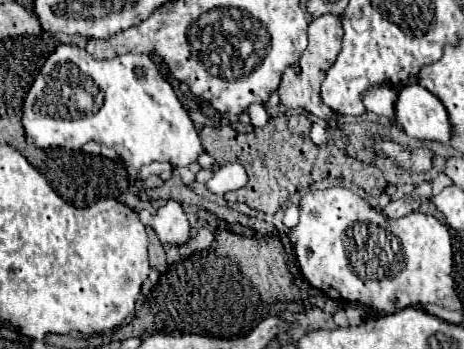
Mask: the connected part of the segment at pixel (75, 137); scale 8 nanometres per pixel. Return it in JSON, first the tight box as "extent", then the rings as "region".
{"extent":[21,44,203,180],"region":[[[59,44],[43,62],[43,70],[39,70],[39,78],[31,84],[27,98],[23,102],[23,118],[21,124],[25,128],[25,136],[37,148],[71,148],[77,150],[87,142],[95,140],[109,148],[113,148],[123,164],[131,172],[131,180],[139,178],[139,170],[145,164],[155,160],[171,162],[173,166],[189,166],[203,152],[199,134],[173,92],[171,84],[159,74],[153,60],[145,54],[121,54],[111,60],[95,60],[77,44]]]}

